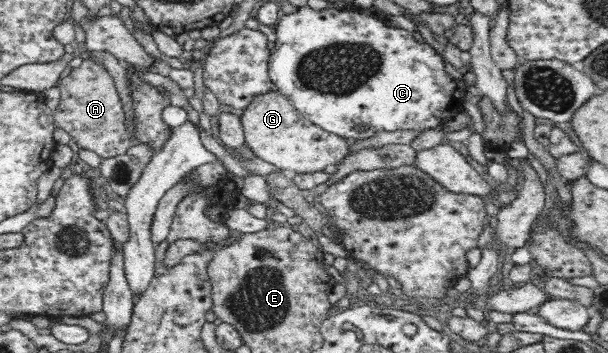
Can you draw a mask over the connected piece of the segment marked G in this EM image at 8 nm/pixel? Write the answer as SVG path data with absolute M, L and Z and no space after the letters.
M279 91L255 97L240 118L244 139L257 157L274 164L287 174L311 174L339 164L350 152L347 139L332 135L311 123L296 111L291 101Z

